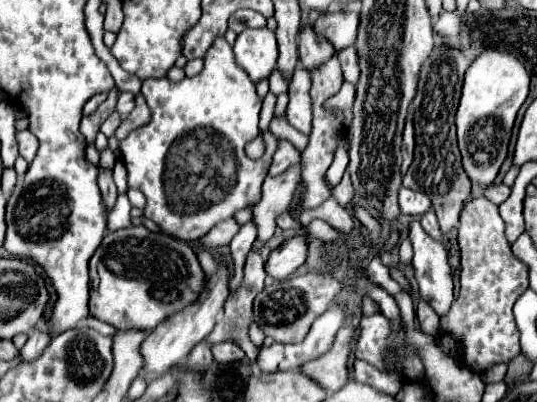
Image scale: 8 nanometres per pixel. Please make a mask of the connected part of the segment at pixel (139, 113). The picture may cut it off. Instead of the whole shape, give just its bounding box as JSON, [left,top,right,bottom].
[115,93,151,139]

